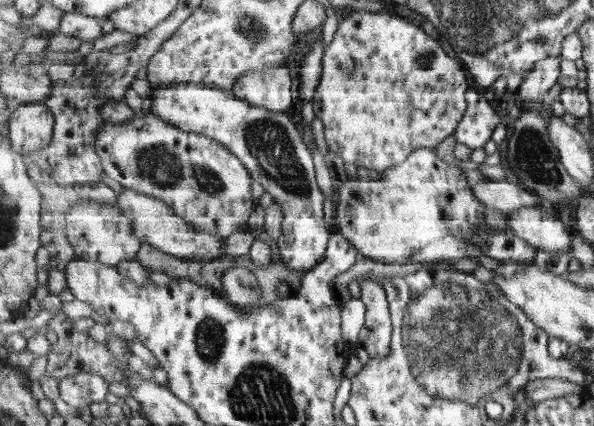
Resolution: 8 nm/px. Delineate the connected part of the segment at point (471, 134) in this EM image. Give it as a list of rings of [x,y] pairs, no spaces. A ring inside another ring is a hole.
[[[470,91],[468,93],[468,113],[460,121],[459,128],[456,129],[454,136],[457,142],[463,143],[472,149],[484,148],[487,141],[493,139],[493,133],[500,125],[500,117],[494,111],[486,99]]]

